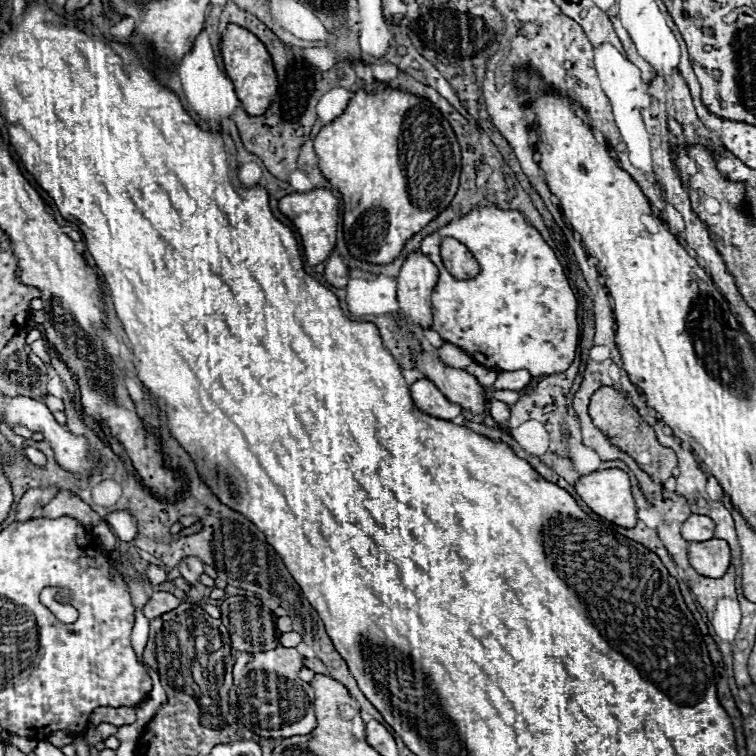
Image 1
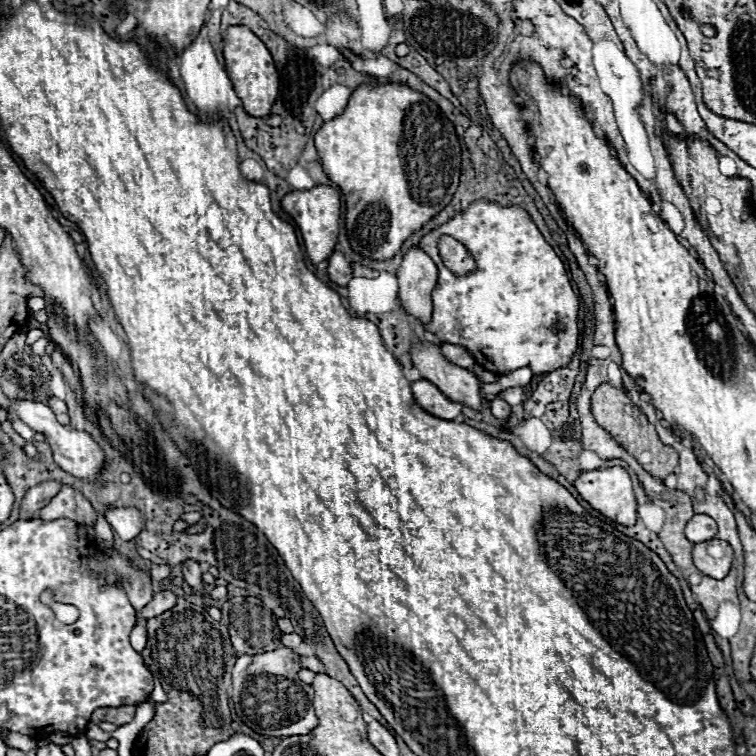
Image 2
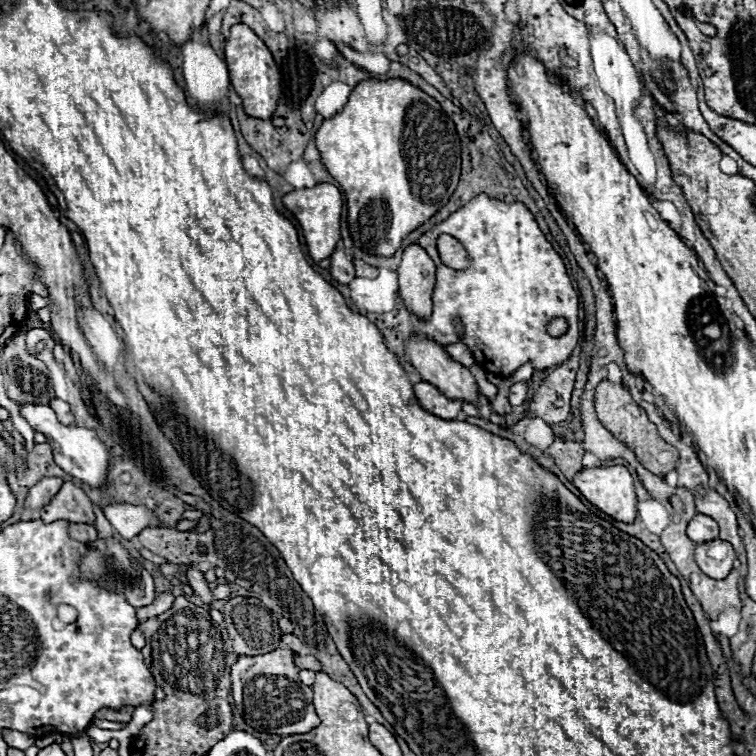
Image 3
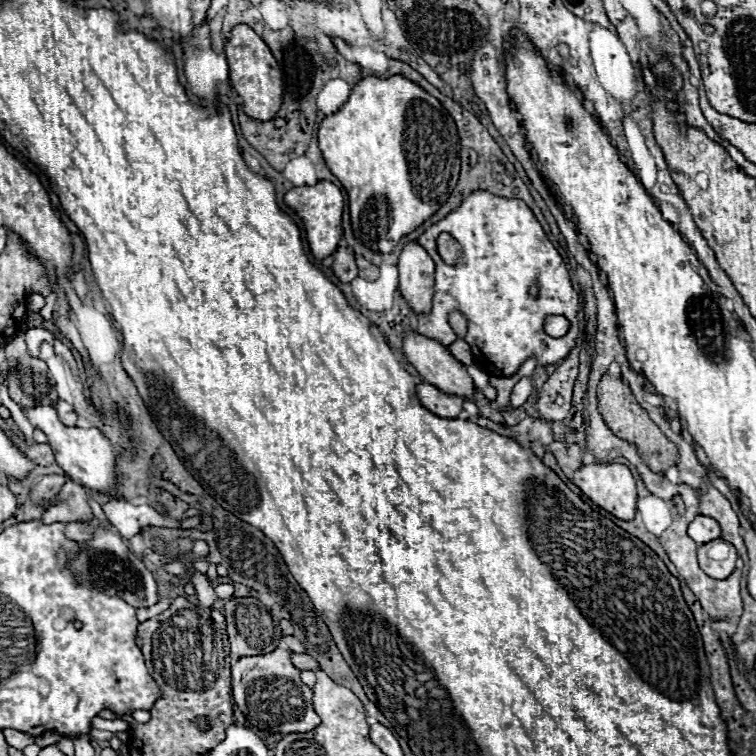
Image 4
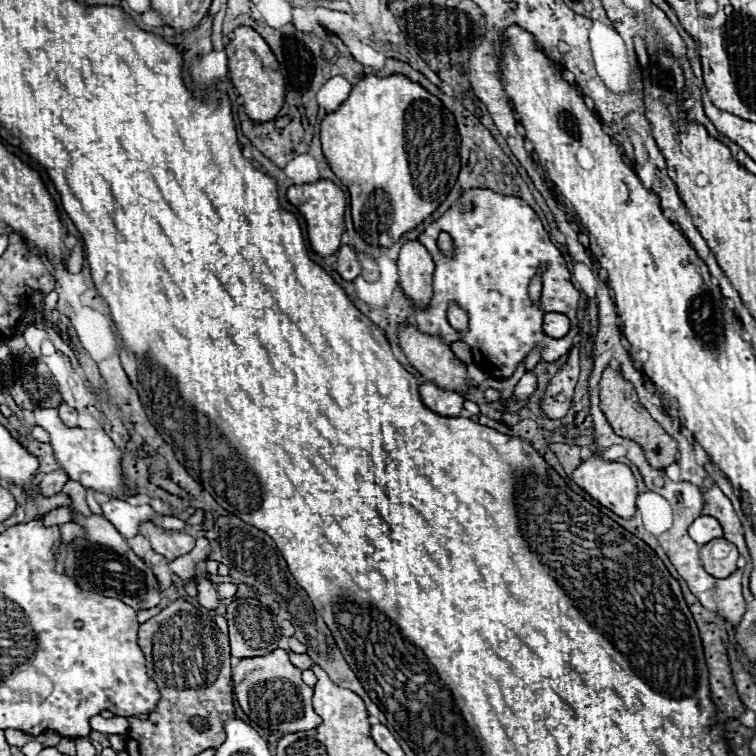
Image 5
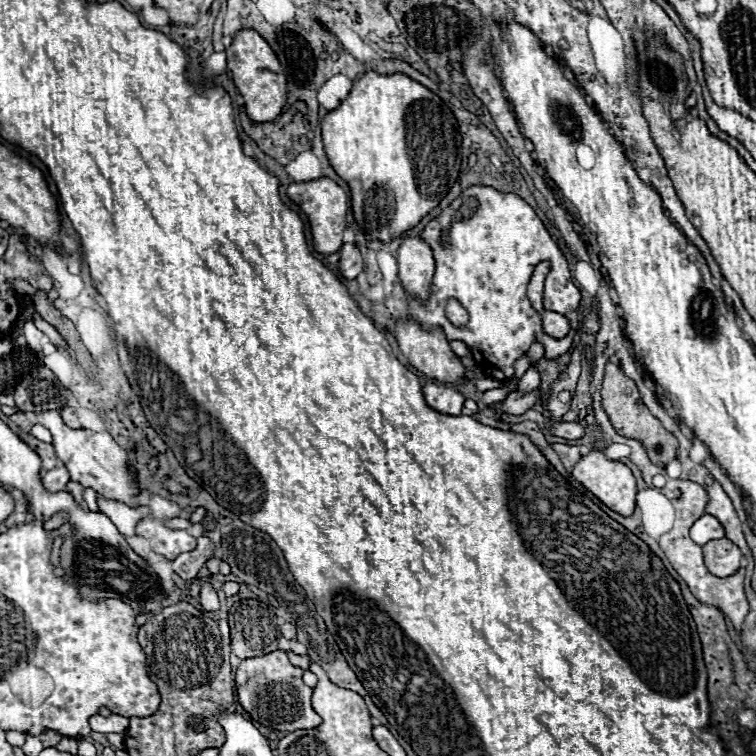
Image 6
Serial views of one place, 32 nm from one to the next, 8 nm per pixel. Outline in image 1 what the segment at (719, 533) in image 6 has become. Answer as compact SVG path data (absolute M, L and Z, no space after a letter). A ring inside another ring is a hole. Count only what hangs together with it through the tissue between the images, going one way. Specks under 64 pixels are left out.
M692 514L682 528L682 536L688 542L702 542L702 540L710 540L714 538L714 520L708 516L700 516L700 514Z

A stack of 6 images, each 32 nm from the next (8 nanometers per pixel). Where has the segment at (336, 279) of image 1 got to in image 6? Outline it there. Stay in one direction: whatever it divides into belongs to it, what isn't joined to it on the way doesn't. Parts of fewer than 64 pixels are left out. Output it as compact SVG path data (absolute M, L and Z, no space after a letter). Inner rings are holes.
M344 244L340 248L340 272L344 274L344 278L352 280L356 278L362 270L364 270L364 260L362 260L362 254L360 254L360 248L356 244Z

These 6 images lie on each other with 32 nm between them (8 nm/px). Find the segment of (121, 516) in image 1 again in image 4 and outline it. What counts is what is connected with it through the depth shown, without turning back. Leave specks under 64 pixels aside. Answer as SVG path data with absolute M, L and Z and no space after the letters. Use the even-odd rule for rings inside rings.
M110 500L106 504L102 504L102 510L108 518L108 522L118 530L118 534L126 540L130 540L132 536L140 534L140 528L150 524L150 526L160 526L160 528L180 528L180 520L172 520L172 518L164 518L162 514L158 514L152 506L144 504L144 506L134 506L126 500Z

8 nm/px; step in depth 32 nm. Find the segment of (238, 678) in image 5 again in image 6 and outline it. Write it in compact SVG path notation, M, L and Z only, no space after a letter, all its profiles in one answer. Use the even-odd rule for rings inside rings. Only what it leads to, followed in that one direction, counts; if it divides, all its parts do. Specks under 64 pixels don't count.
M274 650L256 658L246 658L236 670L238 700L244 710L250 712L252 720L258 720L260 724L270 726L274 730L294 732L300 728L316 728L322 718L314 712L310 704L312 688L302 682L302 674L304 670L292 666L286 652L282 650Z

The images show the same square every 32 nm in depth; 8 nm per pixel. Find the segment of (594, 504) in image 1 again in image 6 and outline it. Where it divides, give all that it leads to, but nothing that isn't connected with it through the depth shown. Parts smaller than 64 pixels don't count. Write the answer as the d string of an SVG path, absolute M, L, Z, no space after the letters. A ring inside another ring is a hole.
M594 446L586 456L582 456L574 464L572 476L614 512L622 516L634 512L636 480L632 470L618 460L610 460L600 448Z

